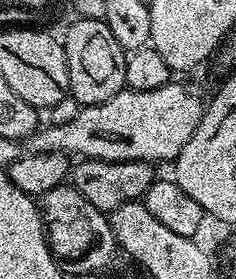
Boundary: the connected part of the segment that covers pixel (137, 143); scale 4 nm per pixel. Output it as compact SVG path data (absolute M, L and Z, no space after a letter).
M171 81L150 91L126 89L102 103L82 106L78 116L67 124L39 126L33 135L23 140L23 146L28 154L58 151L81 159L158 165L164 159L176 160L183 145L191 141L206 106L206 100L201 100L200 89L189 83Z

